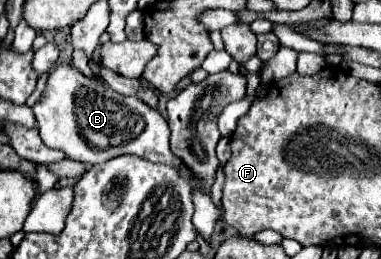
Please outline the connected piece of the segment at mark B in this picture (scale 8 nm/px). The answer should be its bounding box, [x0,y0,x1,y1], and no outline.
[34,64,222,240]

